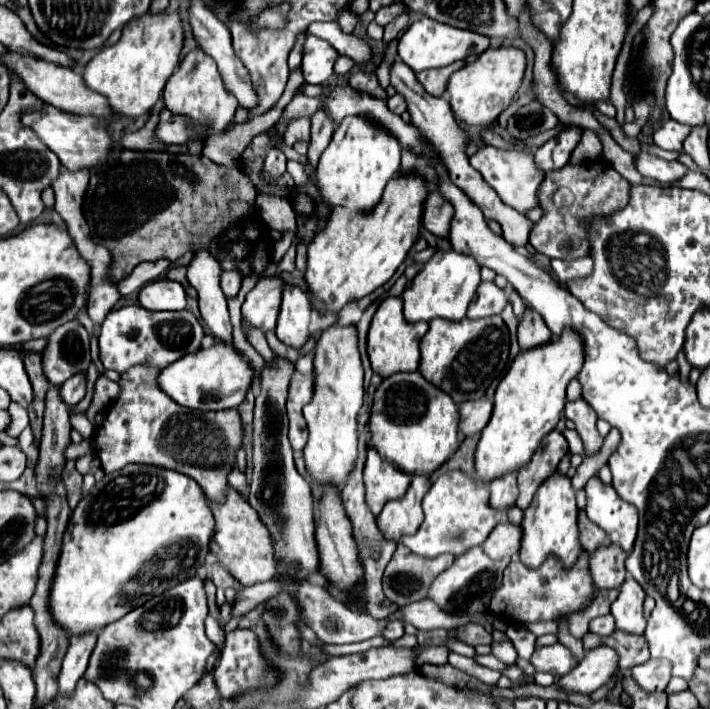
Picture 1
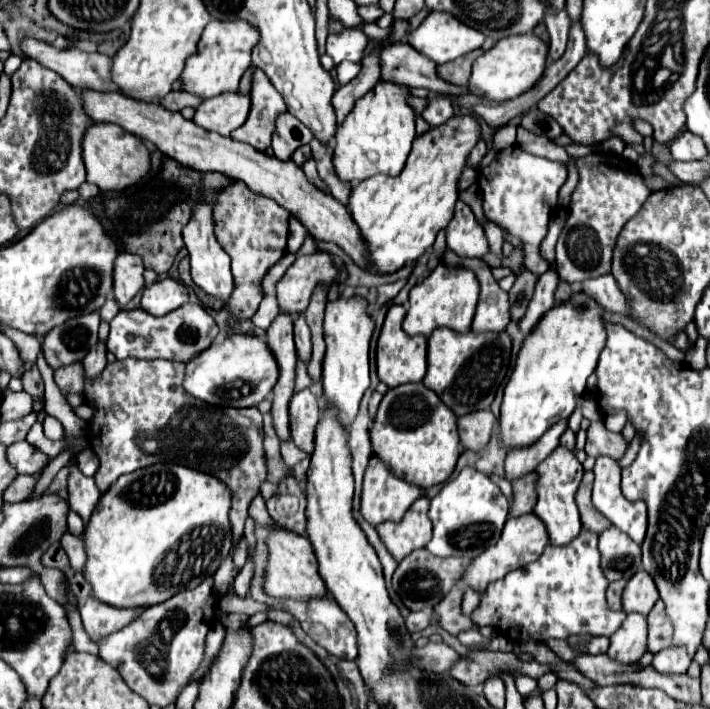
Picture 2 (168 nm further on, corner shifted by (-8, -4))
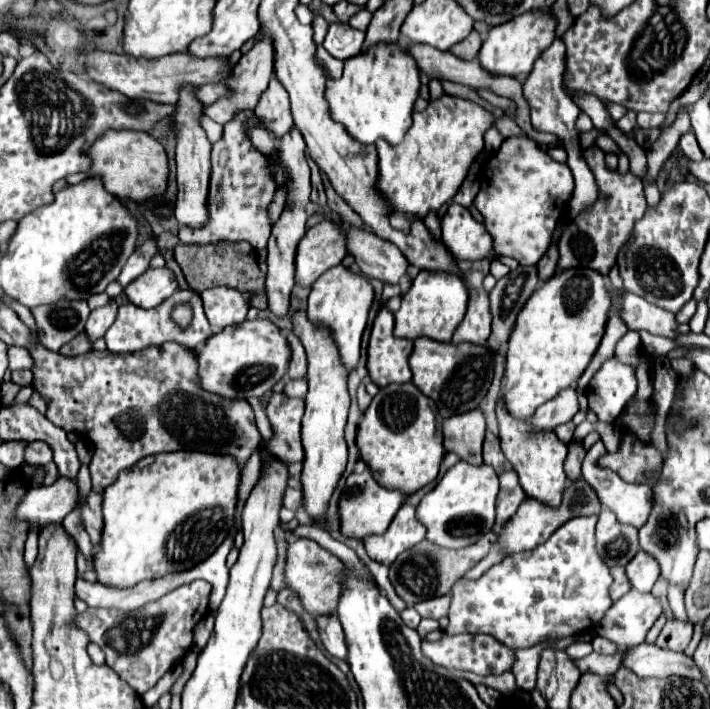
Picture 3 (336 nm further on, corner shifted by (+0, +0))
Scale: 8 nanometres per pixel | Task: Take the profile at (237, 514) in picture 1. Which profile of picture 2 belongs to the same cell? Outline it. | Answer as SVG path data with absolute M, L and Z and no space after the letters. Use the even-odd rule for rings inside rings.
M274 530L268 538L268 548L270 548L270 560L266 568L266 582L264 588L272 598L292 598L292 600L312 600L312 598L322 598L328 594L326 584L322 582L318 574L318 562L312 550L312 544L308 542L306 536L294 534L290 530Z

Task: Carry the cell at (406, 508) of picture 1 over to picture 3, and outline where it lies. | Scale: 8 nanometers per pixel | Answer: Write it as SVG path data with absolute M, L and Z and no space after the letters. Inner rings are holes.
M406 502L396 512L388 530L380 536L364 538L364 546L372 560L390 566L398 558L398 554L422 542L424 536L426 536L424 524L416 518L414 506Z

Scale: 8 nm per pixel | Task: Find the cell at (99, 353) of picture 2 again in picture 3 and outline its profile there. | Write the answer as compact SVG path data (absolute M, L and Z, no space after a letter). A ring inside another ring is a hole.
M110 300L108 306L104 308L98 308L98 310L92 310L90 312L90 318L86 322L86 334L88 334L88 340L94 344L98 338L102 338L106 334L106 330L112 326L114 318L116 318L116 302Z

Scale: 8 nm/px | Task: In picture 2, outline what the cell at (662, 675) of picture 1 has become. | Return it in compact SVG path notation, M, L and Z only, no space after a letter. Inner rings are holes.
M668 646L664 650L660 650L656 656L654 656L654 662L652 666L656 670L660 670L662 674L682 674L688 670L692 662L692 656L686 652L684 646Z

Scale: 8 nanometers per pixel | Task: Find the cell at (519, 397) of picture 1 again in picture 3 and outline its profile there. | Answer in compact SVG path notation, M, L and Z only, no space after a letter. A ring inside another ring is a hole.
M588 268L564 270L532 294L518 314L506 352L502 402L514 418L530 420L540 404L576 384L600 346L610 304L604 276Z

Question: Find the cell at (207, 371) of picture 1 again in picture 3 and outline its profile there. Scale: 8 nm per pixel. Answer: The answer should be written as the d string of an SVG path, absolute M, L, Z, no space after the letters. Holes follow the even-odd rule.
M244 320L242 324L228 326L214 336L210 336L200 350L196 350L198 358L198 384L212 394L222 398L260 398L286 374L288 360L290 360L290 346L280 330L270 320Z

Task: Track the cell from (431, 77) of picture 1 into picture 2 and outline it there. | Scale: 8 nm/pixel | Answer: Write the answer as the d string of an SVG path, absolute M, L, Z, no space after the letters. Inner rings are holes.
M478 48L478 50L474 50L474 52L470 52L470 54L464 54L464 56L452 60L452 62L440 64L440 66L438 66L438 74L440 74L444 80L452 82L452 84L466 86L468 80L470 80L472 64L474 64L474 60L476 60L478 56L482 56L482 54L484 54L484 50Z

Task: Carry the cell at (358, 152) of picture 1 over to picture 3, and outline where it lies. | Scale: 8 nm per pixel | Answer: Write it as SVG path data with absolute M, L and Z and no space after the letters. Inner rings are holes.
M400 44L372 46L368 54L344 62L342 78L328 80L326 100L330 106L330 118L342 124L346 132L364 146L370 146L380 138L390 146L396 146L412 124L412 108L418 98L418 88L420 72L416 62L400 50Z

